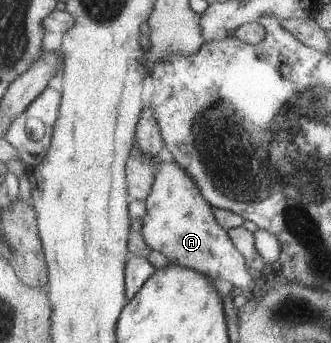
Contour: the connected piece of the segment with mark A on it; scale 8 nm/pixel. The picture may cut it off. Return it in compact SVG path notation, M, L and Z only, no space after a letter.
M176 160L162 162L159 166L151 194L146 200L148 211L142 218L144 222L142 231L147 244L153 251L159 251L169 258L171 264L201 271L214 281L227 280L250 295L254 291L256 280L251 278L246 258L231 240L228 230L225 230L216 219L215 207L207 202L194 178L189 176L189 173Z

